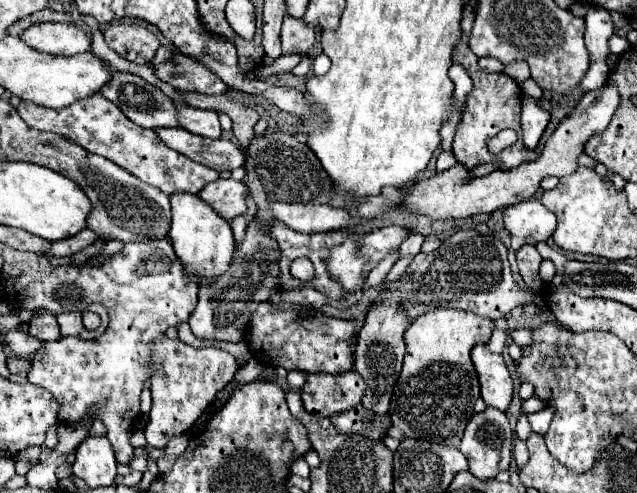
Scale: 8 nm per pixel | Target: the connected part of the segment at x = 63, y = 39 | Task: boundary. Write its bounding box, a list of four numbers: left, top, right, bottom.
[20,22,92,56]

